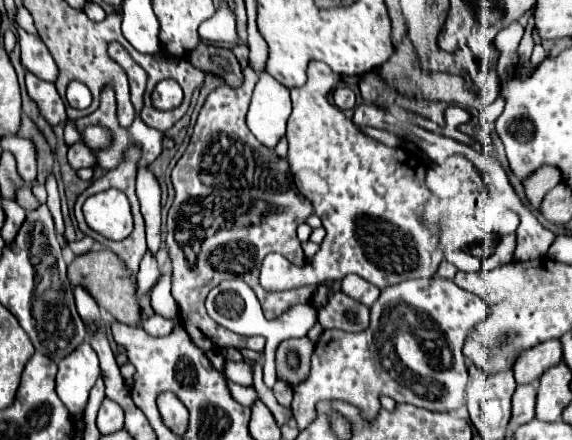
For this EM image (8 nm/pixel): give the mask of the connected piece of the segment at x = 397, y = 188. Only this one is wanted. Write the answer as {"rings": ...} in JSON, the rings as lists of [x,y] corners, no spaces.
{"rings":[[[311,62],[307,68],[307,84],[291,90],[293,112],[287,120],[287,140],[289,140],[289,164],[295,178],[297,190],[309,198],[315,206],[315,214],[323,220],[327,236],[321,250],[307,262],[307,268],[291,264],[281,254],[267,254],[261,266],[261,286],[269,292],[293,290],[301,286],[317,286],[323,280],[341,280],[347,274],[357,274],[377,288],[399,284],[411,278],[431,278],[435,276],[443,252],[439,240],[423,226],[419,214],[423,202],[429,200],[431,192],[425,184],[423,164],[405,148],[389,148],[371,136],[363,134],[337,106],[327,100],[327,94],[337,86],[339,76],[323,62]]]}

